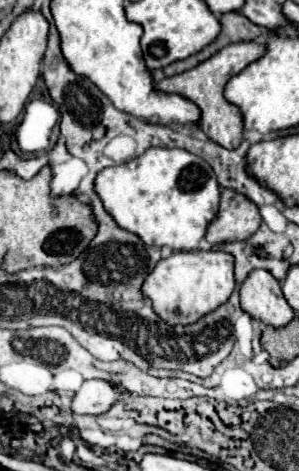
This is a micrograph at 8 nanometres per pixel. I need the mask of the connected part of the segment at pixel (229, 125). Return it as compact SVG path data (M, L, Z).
M238 42L234 46L226 46L226 50L220 50L214 54L214 58L208 58L206 62L200 62L196 68L186 70L182 74L176 74L172 78L164 78L162 82L156 84L158 90L162 92L176 92L182 94L184 98L190 98L196 102L202 110L202 130L208 134L210 140L224 148L238 148L242 142L242 132L244 132L244 120L242 112L238 106L230 104L224 98L224 88L228 80L236 74L240 74L248 64L260 60L266 54L266 44L264 42Z

